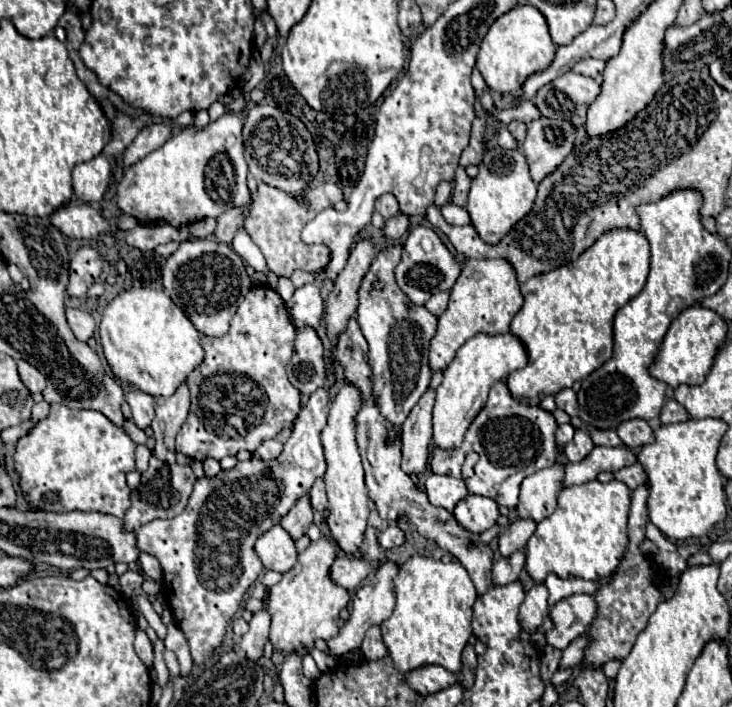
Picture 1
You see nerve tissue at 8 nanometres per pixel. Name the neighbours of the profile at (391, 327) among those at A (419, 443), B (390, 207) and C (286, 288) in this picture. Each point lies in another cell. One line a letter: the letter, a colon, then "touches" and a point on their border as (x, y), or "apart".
A: touches (412, 408)
B: apart
C: apart

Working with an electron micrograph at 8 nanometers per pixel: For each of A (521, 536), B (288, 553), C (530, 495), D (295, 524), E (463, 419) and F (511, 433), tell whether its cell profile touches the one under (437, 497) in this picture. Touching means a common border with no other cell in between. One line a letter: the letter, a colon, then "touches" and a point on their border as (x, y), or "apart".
A: apart
B: apart
C: apart
D: apart
E: apart
F: touches (445, 474)

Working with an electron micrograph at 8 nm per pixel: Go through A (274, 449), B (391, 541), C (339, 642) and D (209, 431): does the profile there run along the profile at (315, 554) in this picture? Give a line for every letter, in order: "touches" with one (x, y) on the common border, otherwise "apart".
A: apart
B: apart
C: touches (334, 636)
D: apart

